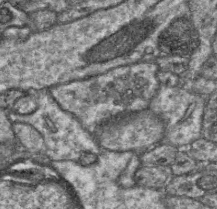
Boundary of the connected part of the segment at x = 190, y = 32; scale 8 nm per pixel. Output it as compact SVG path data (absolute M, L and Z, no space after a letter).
M188 18L174 20L160 35L159 53L189 57L199 45L199 37Z

